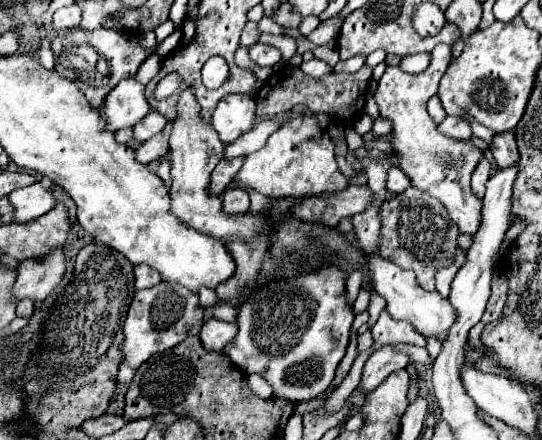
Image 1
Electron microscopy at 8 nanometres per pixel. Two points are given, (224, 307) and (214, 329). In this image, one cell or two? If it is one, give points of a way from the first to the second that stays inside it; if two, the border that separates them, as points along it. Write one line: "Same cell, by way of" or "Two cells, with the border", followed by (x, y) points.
Two cells, with the border (213, 317), (218, 318), (219, 320), (224, 320), (227, 322), (231, 321), (236, 323)

